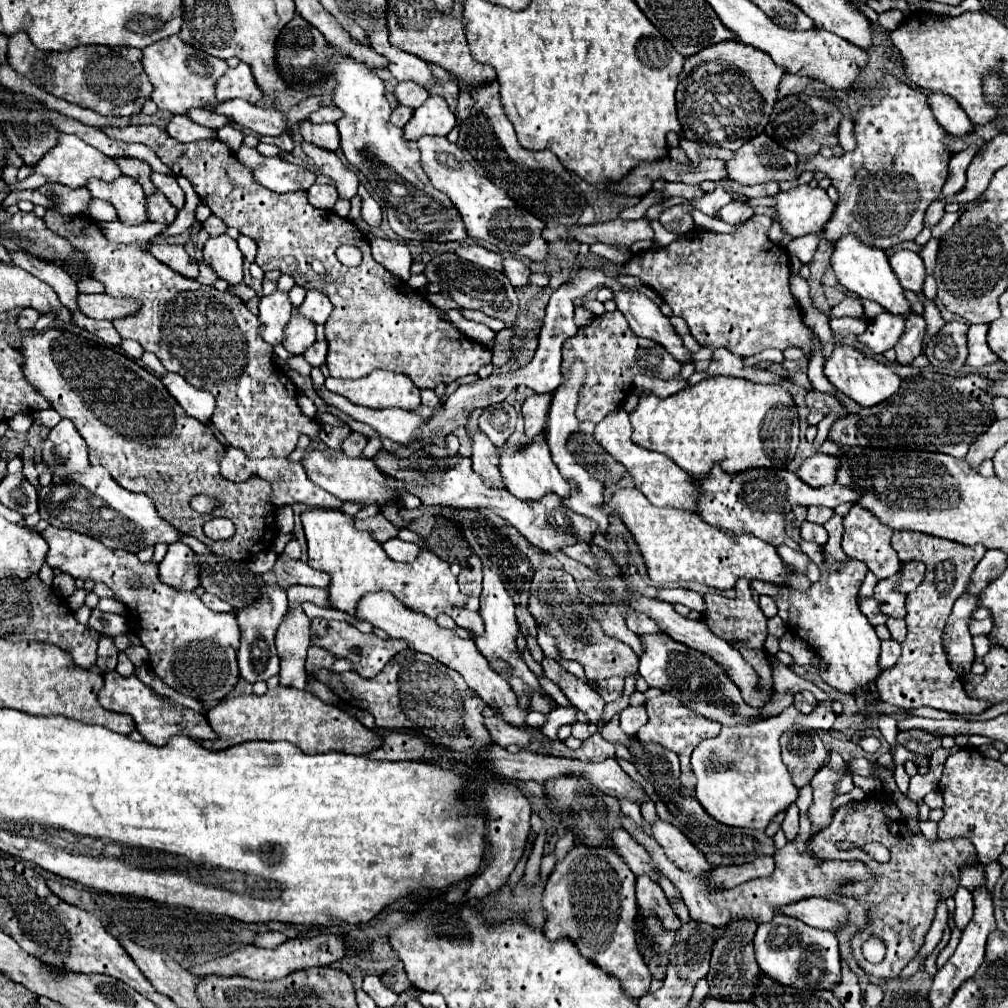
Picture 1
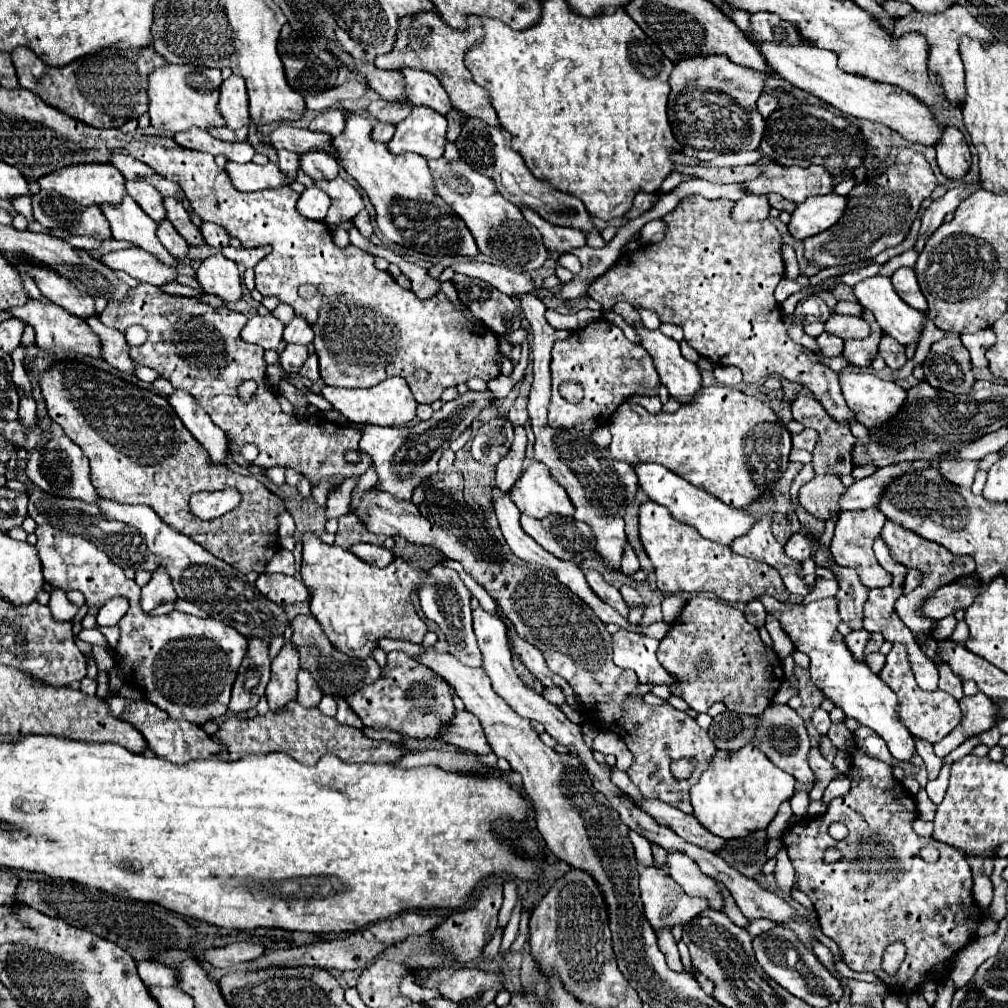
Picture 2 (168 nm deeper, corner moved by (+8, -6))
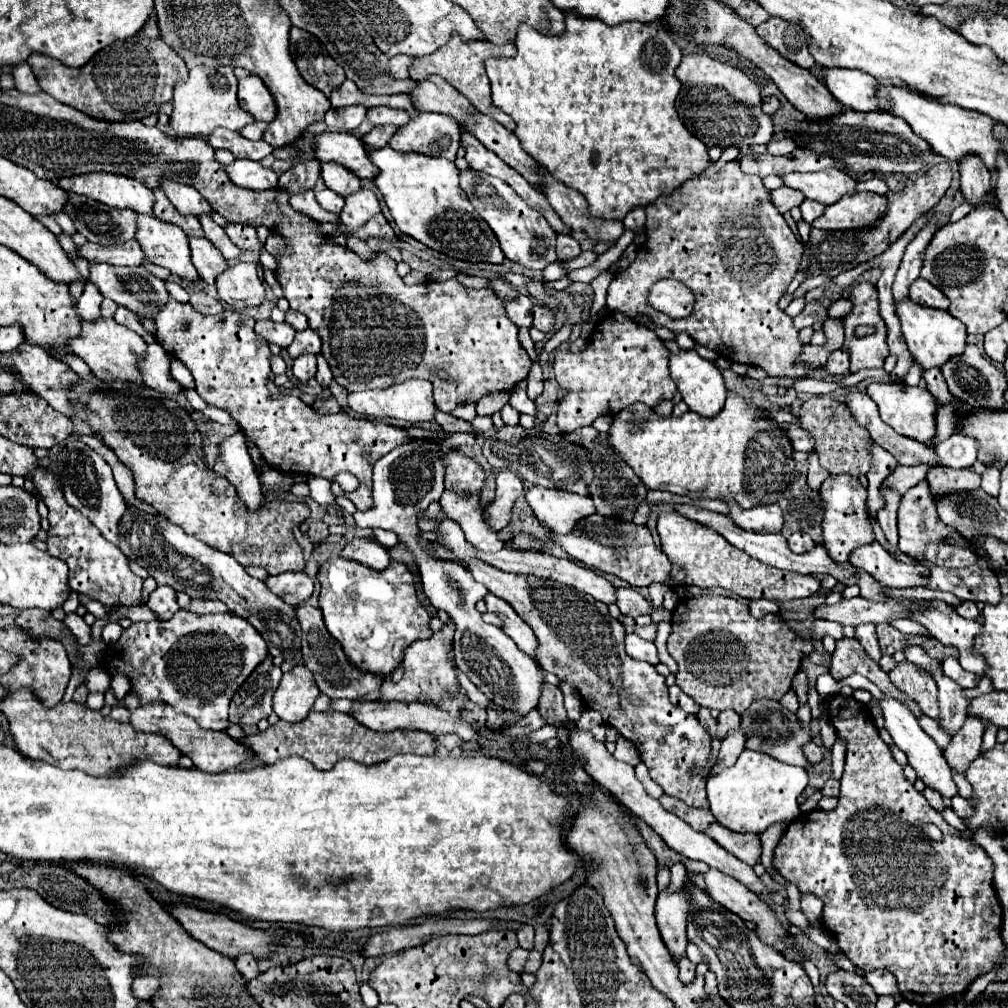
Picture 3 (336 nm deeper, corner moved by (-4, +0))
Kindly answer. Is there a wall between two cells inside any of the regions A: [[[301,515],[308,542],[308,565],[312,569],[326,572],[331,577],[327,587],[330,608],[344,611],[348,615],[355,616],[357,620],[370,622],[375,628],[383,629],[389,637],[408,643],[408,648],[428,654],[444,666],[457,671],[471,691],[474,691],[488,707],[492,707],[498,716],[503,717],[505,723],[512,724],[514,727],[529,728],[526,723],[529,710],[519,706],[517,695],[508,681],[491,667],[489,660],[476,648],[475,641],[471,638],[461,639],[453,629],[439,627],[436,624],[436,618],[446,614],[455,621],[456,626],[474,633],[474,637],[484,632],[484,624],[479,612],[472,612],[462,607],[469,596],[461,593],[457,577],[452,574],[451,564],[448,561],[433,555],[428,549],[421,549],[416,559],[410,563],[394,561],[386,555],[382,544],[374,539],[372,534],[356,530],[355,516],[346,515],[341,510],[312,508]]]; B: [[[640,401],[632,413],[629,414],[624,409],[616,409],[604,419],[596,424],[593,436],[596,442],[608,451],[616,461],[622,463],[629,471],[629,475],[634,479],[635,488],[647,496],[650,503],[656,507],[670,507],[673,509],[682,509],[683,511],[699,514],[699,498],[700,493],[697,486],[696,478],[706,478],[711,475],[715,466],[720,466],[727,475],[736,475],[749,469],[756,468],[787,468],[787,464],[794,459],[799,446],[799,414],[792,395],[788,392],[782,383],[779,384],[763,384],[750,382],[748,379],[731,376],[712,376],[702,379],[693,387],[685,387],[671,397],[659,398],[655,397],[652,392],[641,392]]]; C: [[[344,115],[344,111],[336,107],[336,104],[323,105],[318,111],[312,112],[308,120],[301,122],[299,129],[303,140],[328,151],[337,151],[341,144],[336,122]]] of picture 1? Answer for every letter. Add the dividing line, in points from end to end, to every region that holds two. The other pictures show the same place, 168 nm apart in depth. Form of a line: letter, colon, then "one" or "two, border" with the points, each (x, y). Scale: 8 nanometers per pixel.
A: two, border (355, 615), (356, 604), (366, 593), (385, 589), (404, 606), (435, 619)
B: two, border (629, 414), (630, 439), (633, 442), (665, 454), (695, 478)
C: two, border (307, 120), (315, 123), (332, 122), (335, 124)

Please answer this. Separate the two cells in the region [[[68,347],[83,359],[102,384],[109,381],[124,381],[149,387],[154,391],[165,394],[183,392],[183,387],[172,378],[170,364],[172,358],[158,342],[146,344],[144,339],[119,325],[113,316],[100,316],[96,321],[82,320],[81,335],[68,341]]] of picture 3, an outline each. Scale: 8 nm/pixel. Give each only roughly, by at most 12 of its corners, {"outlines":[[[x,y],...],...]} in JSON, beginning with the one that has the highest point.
{"outlines":[[[113,316],[82,320],[68,347],[102,384],[144,384],[147,344]],[[158,342],[147,344],[139,364],[145,387],[183,392],[172,378],[172,358]]]}

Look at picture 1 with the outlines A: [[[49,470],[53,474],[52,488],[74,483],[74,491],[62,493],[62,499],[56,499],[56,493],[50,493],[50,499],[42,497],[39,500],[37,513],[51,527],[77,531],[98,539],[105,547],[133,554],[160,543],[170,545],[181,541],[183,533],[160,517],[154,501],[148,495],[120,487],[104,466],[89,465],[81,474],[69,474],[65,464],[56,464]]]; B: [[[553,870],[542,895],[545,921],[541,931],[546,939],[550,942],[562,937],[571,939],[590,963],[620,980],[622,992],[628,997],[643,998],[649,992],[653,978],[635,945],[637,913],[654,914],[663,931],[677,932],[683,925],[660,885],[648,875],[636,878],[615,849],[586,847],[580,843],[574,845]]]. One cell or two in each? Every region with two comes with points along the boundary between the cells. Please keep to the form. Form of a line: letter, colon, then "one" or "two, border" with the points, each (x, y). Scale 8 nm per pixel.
A: one
B: two, border (636, 878), (634, 896), (637, 907), (640, 910)

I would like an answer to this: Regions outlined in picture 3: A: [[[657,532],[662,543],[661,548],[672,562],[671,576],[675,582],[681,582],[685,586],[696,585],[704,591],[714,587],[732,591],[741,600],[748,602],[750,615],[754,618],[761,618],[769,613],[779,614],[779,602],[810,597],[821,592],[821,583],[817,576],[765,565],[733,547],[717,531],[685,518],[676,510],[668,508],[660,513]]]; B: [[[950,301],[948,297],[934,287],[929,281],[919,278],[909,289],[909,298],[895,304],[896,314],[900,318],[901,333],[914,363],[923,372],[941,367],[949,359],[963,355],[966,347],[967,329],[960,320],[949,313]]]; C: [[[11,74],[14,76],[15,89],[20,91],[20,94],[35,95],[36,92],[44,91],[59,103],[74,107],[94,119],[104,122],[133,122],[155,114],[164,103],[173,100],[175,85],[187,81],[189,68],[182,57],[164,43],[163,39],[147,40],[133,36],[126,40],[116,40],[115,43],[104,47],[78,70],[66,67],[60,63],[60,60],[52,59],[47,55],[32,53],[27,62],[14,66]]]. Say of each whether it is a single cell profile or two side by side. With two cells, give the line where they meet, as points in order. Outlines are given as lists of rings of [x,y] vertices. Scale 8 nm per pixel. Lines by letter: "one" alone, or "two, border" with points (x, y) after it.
A: two, border (747, 601), (762, 597), (778, 602)
B: two, border (908, 298), (922, 306), (948, 310)
C: two, border (27, 61), (35, 76), (41, 90)

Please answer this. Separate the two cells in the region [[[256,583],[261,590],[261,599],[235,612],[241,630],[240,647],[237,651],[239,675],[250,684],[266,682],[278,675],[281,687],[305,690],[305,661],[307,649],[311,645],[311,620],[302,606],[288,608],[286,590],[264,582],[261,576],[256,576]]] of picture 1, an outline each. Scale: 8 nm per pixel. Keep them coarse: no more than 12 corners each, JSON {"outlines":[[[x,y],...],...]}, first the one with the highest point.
{"outlines":[[[256,576],[261,599],[235,612],[239,675],[246,683],[279,674],[275,638],[286,590]],[[287,610],[276,633],[281,687],[305,690],[311,620]]]}

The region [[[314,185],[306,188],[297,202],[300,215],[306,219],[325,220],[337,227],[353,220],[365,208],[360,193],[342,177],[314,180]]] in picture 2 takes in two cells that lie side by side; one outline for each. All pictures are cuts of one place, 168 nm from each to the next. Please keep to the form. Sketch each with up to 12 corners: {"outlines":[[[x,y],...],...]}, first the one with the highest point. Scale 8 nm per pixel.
{"outlines":[[[342,177],[314,180],[330,197],[325,222],[353,220],[365,208]],[[314,186],[306,188],[297,202],[300,215],[322,221],[330,197]]]}

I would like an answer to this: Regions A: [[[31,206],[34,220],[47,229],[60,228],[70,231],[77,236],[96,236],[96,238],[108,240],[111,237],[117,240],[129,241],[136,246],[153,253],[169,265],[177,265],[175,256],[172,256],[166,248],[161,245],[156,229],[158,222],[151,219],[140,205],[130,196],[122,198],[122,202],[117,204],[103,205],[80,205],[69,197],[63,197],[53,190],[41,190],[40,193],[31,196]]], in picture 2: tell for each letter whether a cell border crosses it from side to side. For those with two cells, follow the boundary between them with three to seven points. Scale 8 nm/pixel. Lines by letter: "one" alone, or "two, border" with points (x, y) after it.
A: two, border (99, 205), (101, 213), (108, 223), (111, 236)

